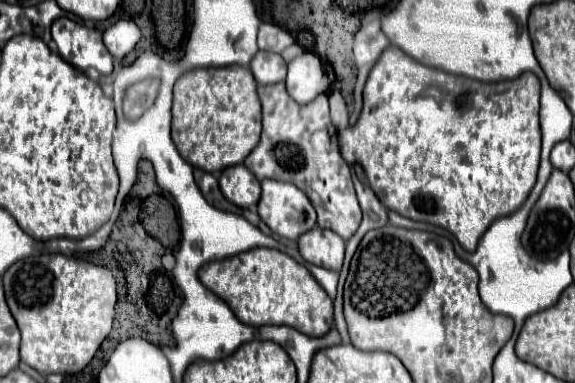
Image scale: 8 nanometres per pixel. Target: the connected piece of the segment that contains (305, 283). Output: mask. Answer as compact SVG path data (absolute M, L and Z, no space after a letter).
M252 249L222 261L206 263L200 281L222 297L242 323L252 327L288 325L310 337L322 337L332 329L334 305L312 273L276 249Z

